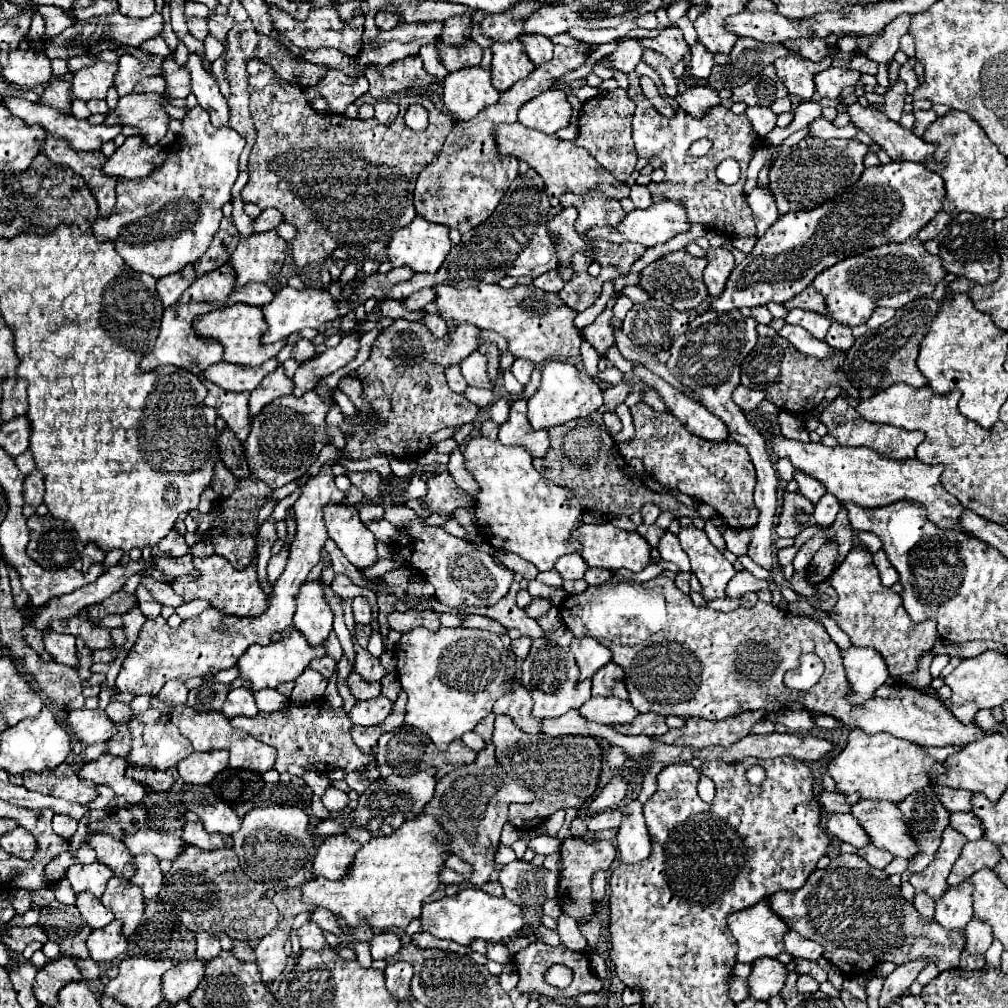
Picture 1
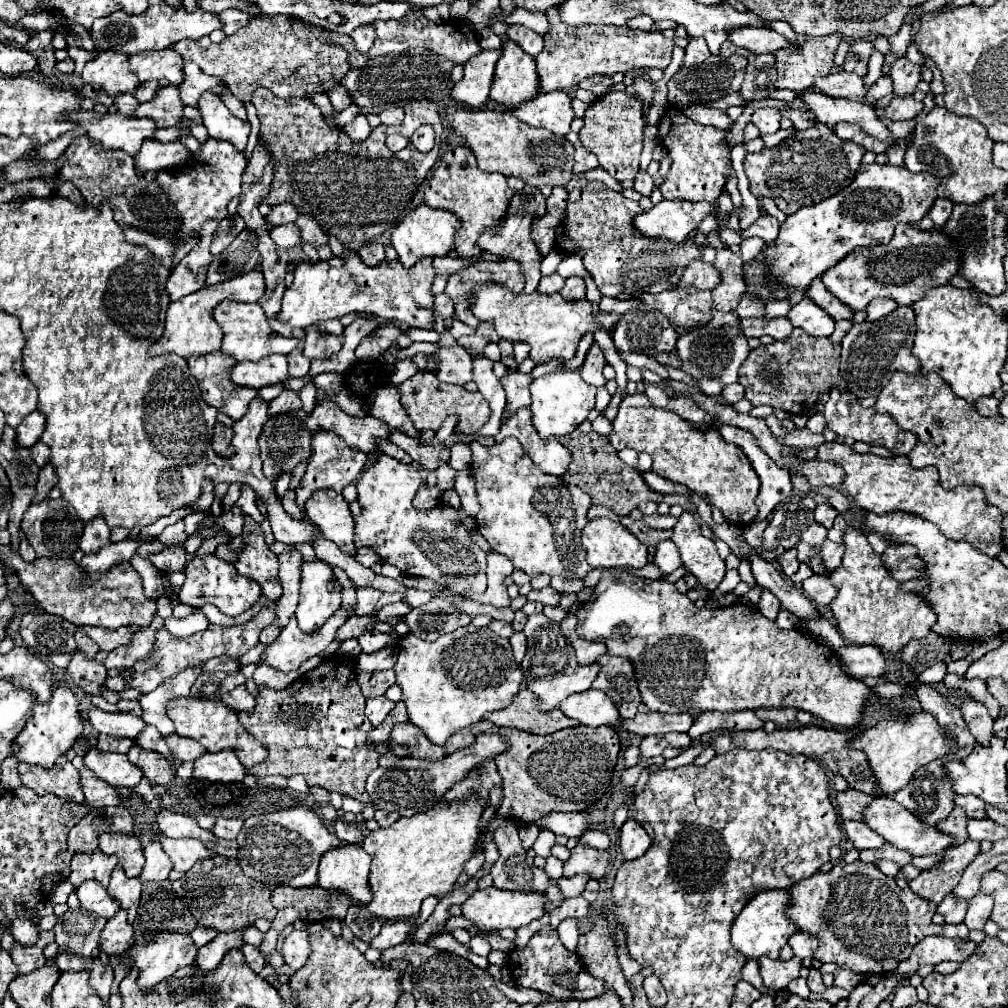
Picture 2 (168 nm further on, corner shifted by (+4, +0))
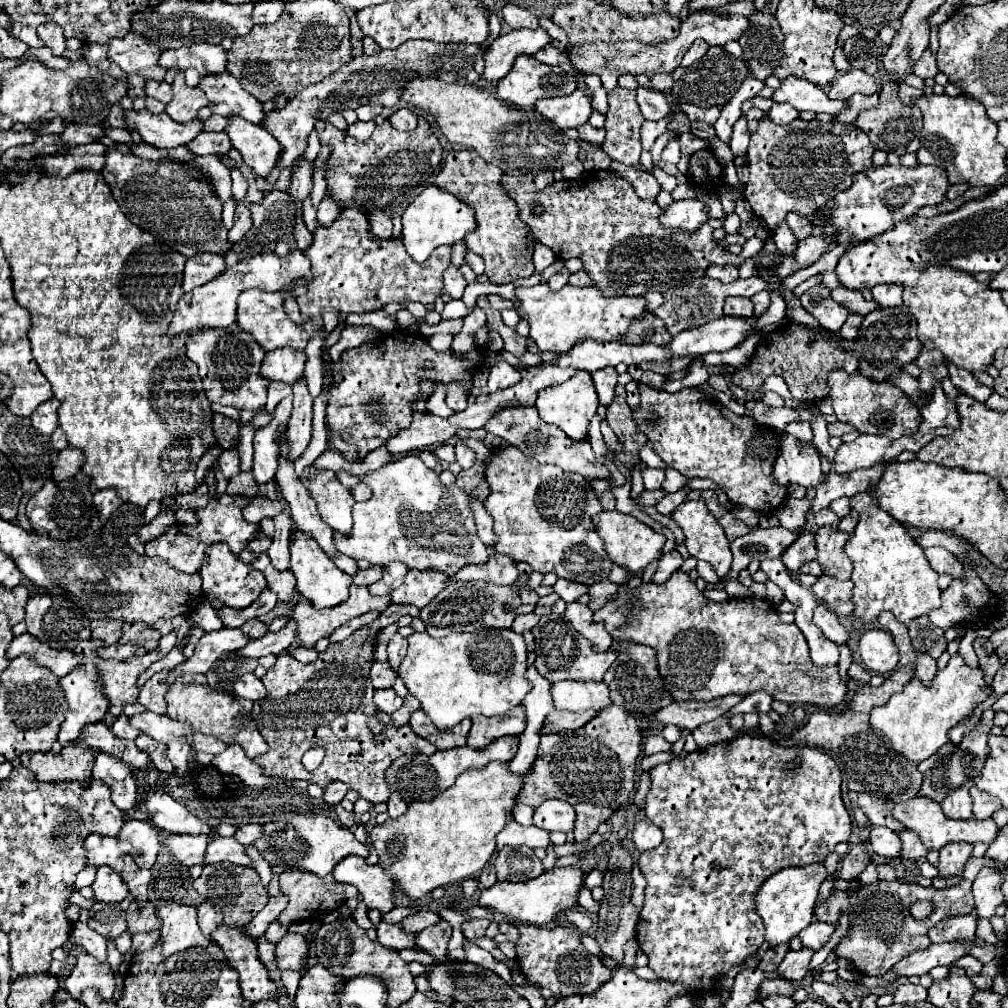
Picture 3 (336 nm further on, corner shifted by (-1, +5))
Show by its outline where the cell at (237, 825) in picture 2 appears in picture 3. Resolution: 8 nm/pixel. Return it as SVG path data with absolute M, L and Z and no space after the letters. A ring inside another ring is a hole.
M257 824L239 826L235 832L235 840L239 840L241 844L253 844L257 838L261 838L261 826Z

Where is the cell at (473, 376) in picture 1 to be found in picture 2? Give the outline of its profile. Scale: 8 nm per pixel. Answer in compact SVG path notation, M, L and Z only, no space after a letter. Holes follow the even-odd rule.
M482 357L482 359L474 359L474 381L478 385L478 391L482 393L482 397L490 403L492 415L488 419L488 423L473 434L468 443L478 440L480 436L496 435L500 429L500 417L506 405L506 393L500 385L500 379L494 375L492 371L492 361Z

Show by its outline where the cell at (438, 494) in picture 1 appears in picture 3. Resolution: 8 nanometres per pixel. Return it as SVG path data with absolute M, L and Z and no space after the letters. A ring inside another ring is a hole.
M455 444L455 456L457 456L457 462L461 464L461 468L463 470L467 470L467 468L471 468L473 466L473 462L475 462L475 452L473 450L469 450L465 444Z

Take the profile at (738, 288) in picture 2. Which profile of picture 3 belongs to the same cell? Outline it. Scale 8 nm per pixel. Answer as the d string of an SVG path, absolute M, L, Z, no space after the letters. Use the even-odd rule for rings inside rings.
M741 296L725 298L725 314L731 314L731 316L753 316L753 304L751 304L749 298L741 298Z

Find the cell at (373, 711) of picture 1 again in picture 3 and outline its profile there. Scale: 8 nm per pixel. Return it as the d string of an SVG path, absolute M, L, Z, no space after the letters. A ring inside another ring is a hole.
M393 688L375 690L373 702L377 704L377 710L379 710L379 712L385 712L385 714L393 714L393 712L399 710L401 704L403 704L403 700L393 692Z

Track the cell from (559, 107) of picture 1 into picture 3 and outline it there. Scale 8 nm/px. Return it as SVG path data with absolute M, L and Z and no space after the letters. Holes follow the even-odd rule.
M579 88L573 94L563 96L563 98L539 100L535 104L535 110L547 120L551 120L555 126L559 126L561 130L577 128L585 124L593 112L589 96Z

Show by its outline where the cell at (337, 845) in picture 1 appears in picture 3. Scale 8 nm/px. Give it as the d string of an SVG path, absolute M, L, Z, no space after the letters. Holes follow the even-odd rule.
M345 856L331 874L337 882L353 884L367 908L377 908L383 914L395 908L395 884L385 876L379 864L367 864L363 856Z

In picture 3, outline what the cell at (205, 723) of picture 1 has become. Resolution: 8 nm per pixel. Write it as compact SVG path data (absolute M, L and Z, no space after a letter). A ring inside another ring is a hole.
M189 676L189 680L177 680L173 688L165 694L167 700L167 716L179 722L187 722L193 726L193 730L203 732L207 736L215 736L223 740L225 744L239 744L249 758L257 758L261 754L269 752L267 742L257 732L253 720L251 720L251 706L253 702L235 698L225 692L209 690L205 676Z

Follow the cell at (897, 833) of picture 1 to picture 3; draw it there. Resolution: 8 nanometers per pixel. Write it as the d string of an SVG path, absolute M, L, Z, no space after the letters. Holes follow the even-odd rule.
M915 796L907 802L899 802L899 804L893 804L893 818L897 818L907 830L915 832L921 842L927 846L927 848L935 848L939 850L941 846L945 844L953 844L953 842L969 842L969 844L975 844L975 842L987 842L991 844L999 832L999 828L995 828L993 820L951 820L943 814L941 806L937 806L937 802L929 800L929 798L923 798L923 796Z

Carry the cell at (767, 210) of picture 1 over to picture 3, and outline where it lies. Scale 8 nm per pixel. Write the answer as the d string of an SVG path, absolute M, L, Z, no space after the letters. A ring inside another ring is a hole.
M785 222L777 226L777 230L773 234L773 242L775 242L777 250L783 254L795 252L795 248L797 248L797 236L791 232L791 228Z

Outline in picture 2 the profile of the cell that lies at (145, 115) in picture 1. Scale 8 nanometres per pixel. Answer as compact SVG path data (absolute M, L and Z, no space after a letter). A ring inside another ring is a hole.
M168 85L156 93L156 97L150 103L142 103L136 113L136 117L148 117L156 121L160 127L170 127L184 119L184 103L180 101L178 85Z

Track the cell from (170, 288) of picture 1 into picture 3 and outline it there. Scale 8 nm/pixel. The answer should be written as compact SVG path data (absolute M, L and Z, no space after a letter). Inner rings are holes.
M201 252L185 262L185 272L183 272L183 292L191 292L197 286L203 286L211 282L215 276L219 276L225 270L223 256L215 252Z

